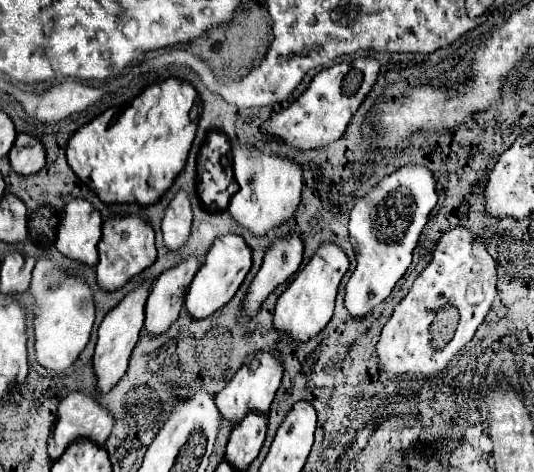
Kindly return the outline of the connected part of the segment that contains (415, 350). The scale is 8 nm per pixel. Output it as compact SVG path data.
M461 225L445 231L437 241L433 261L419 273L381 331L377 355L387 375L409 373L433 377L445 369L453 355L471 341L489 313L495 297L495 283L495 261L487 253L483 241Z

